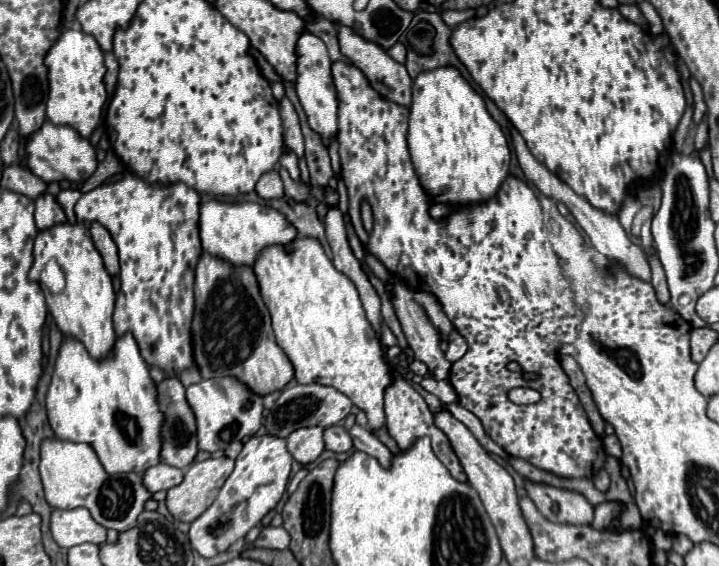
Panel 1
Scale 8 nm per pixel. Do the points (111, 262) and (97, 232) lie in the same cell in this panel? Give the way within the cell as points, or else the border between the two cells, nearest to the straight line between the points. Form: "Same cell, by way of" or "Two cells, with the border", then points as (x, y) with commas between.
Same cell, by way of (107, 247)

